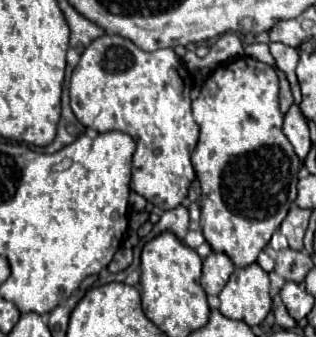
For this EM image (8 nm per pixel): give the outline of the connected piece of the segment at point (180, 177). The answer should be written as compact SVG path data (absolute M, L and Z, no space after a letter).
M103 34L99 40L91 42L91 46L83 52L71 76L69 96L77 120L87 128L95 128L99 133L119 130L133 136L137 150L133 156L131 190L141 194L147 202L159 206L161 210L171 210L183 204L191 182L197 178L189 160L199 138L199 126L191 116L191 98L189 98L191 84L193 76L183 66L173 48L143 52L131 40L109 34Z

